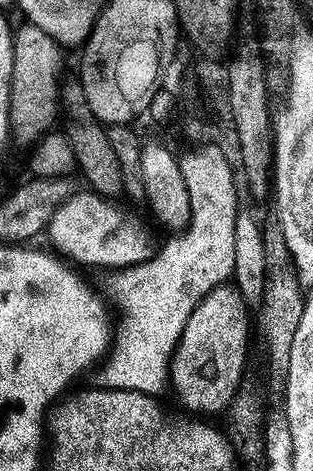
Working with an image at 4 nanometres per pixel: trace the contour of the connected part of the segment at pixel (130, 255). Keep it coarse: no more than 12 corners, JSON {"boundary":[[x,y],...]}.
{"boundary":[[90,189],[71,195],[48,236],[75,264],[153,258],[132,212]]}

